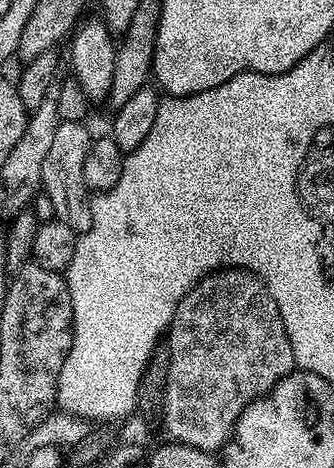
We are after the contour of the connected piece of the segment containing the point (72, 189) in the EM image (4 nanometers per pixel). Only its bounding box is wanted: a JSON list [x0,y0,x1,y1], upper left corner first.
[41,120,92,235]

